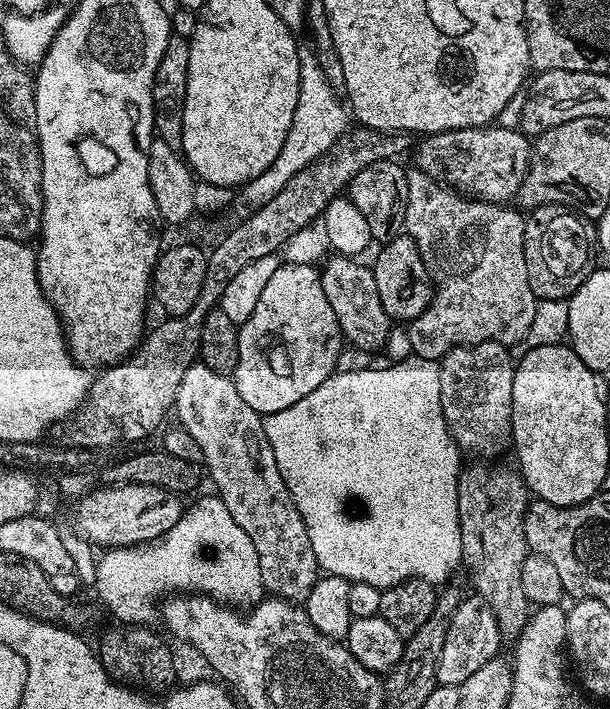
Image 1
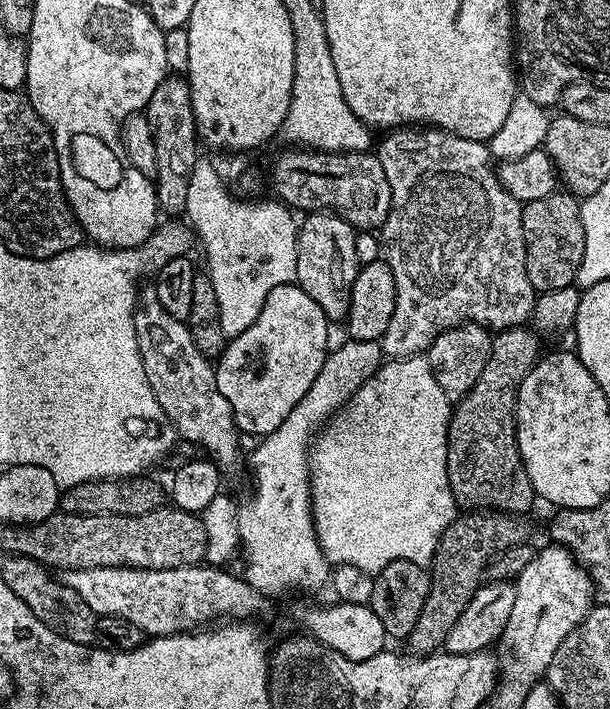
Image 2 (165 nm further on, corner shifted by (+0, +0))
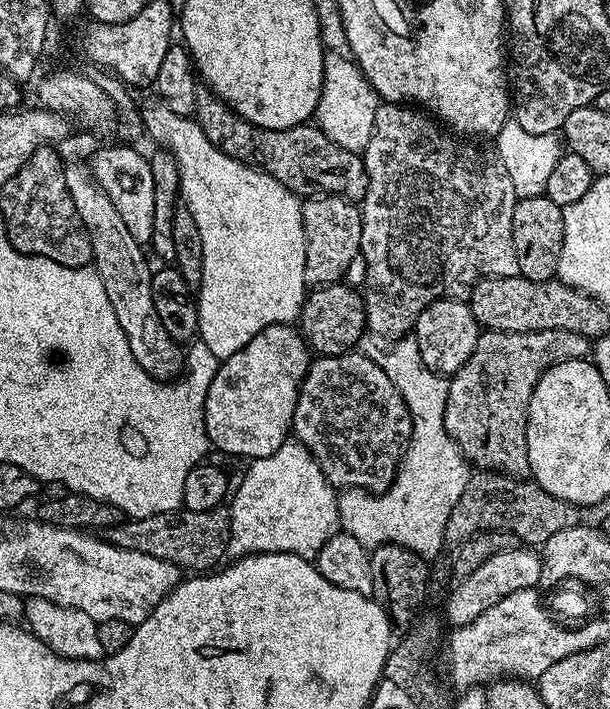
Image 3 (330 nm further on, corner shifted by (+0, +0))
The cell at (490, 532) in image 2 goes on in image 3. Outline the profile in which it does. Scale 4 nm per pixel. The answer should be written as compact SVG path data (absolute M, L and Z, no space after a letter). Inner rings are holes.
M476 470L469 475L462 498L458 498L454 510L450 510L444 543L455 546L477 532L513 532L526 540L528 536L529 545L542 546L553 534L558 534L558 530L581 523L580 512L577 505L546 494L546 490L531 479L508 476L504 472Z

